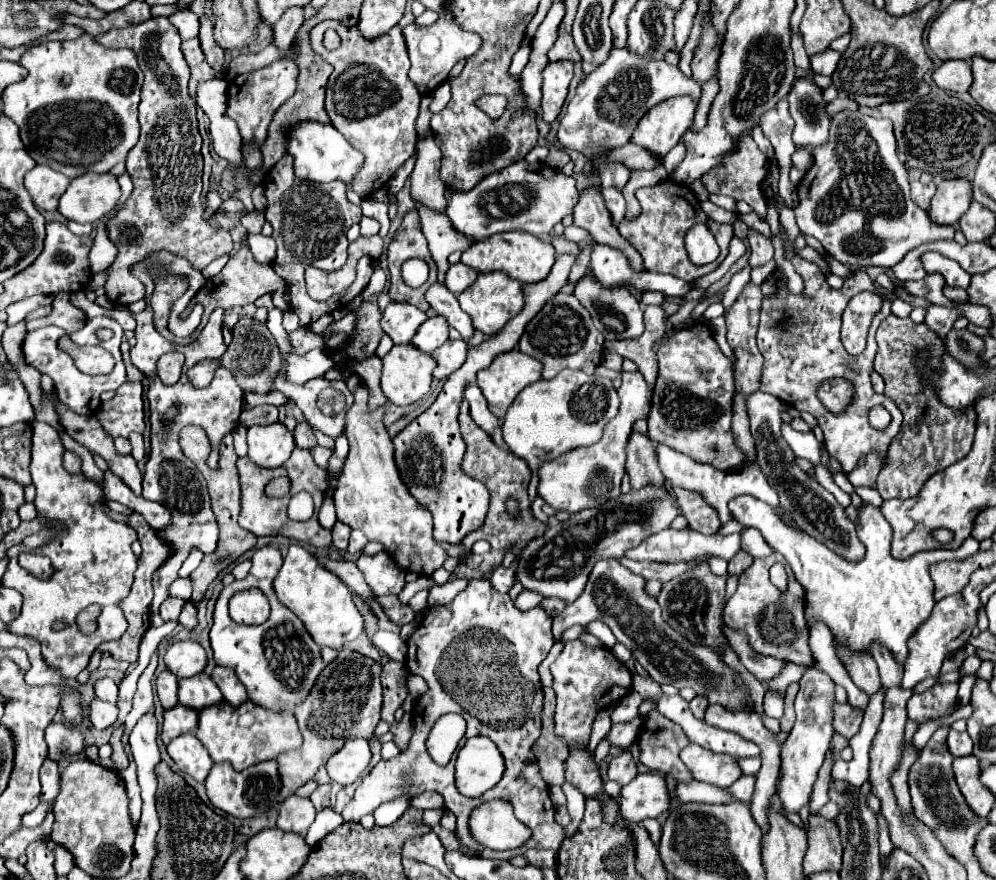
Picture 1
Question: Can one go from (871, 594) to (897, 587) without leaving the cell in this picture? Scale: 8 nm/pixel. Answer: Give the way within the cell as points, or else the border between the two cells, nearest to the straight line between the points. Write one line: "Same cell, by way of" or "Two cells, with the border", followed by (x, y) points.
Same cell, by way of (883, 595)

